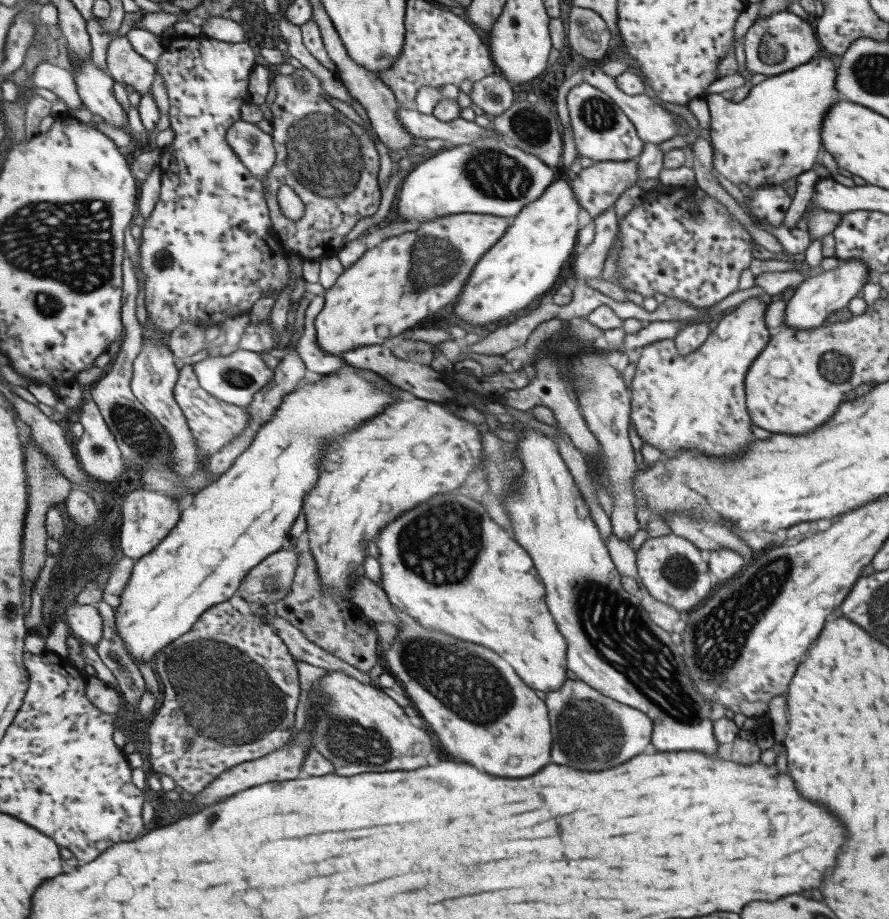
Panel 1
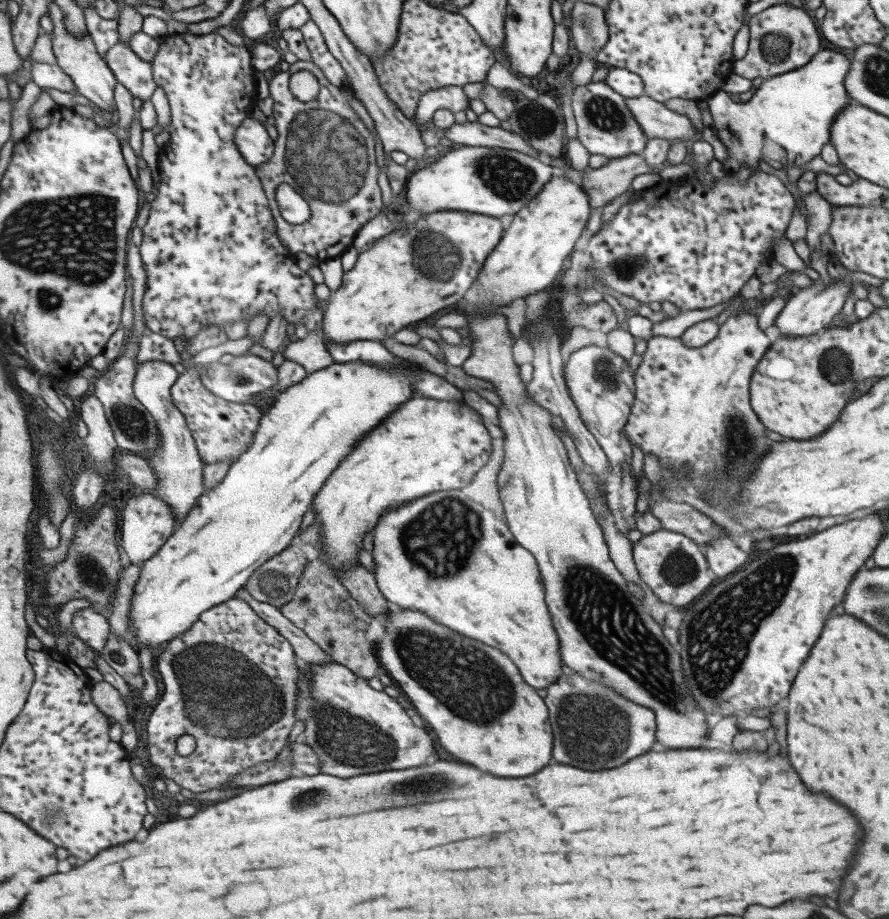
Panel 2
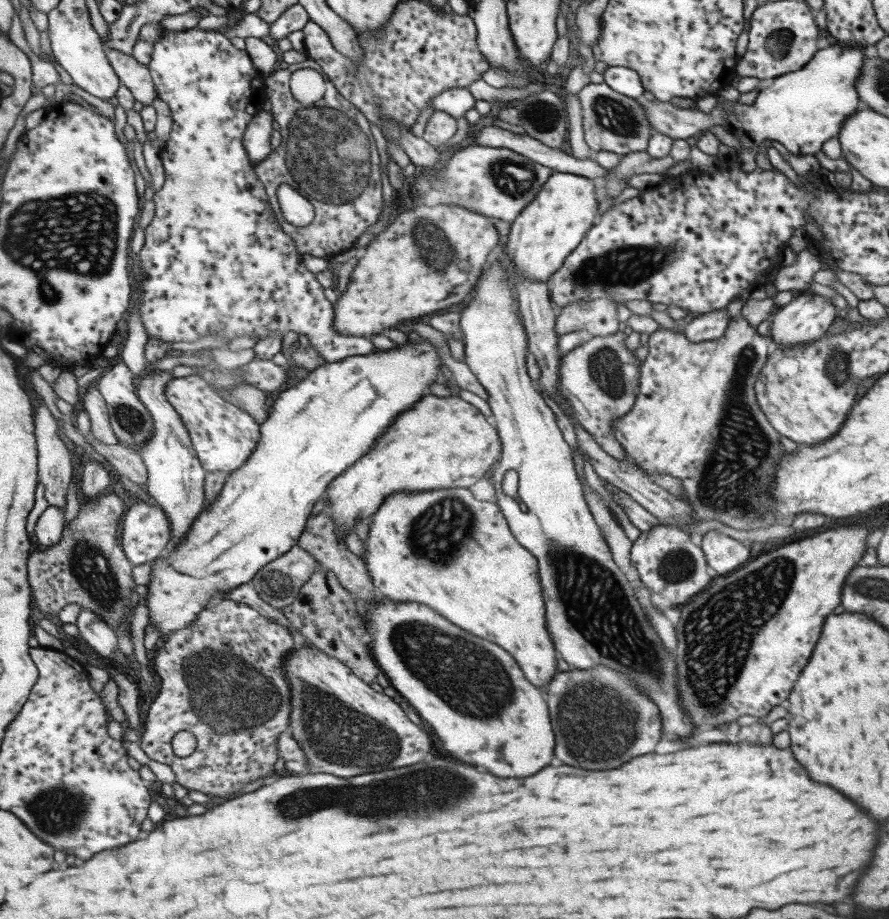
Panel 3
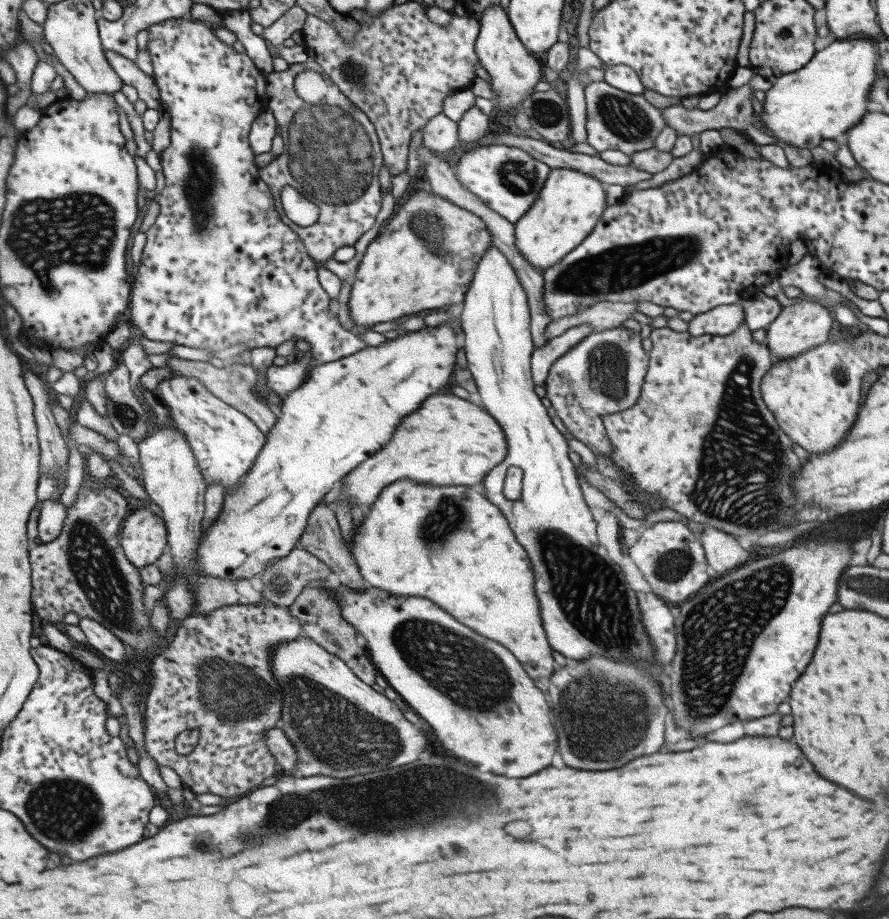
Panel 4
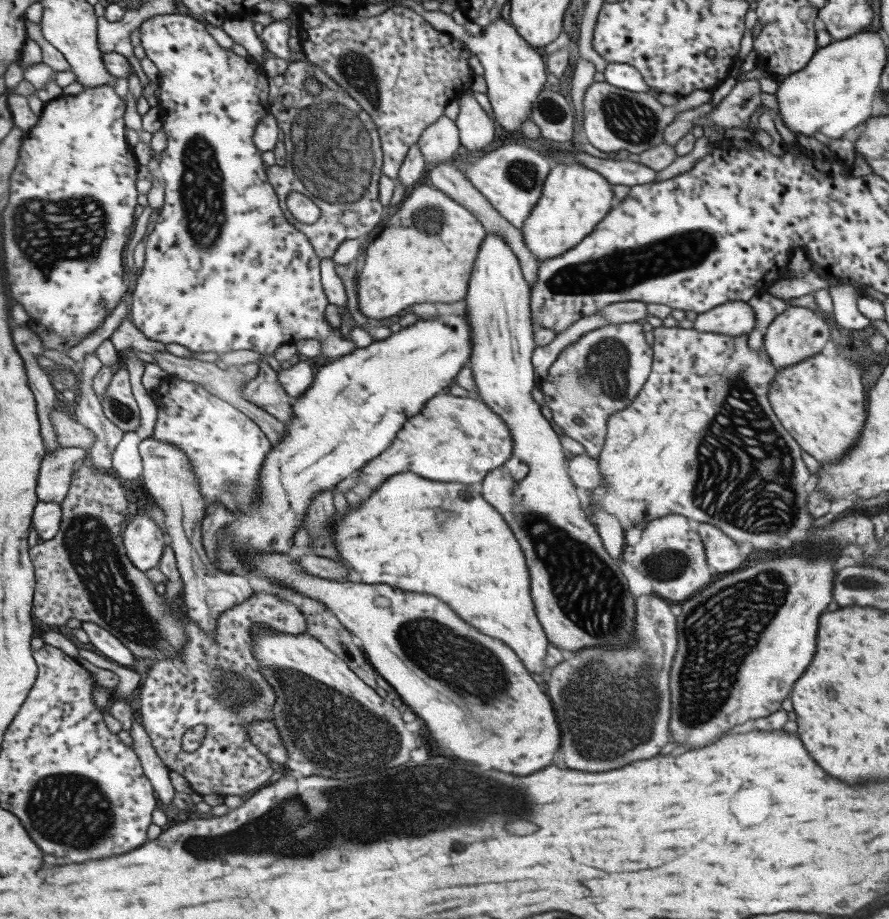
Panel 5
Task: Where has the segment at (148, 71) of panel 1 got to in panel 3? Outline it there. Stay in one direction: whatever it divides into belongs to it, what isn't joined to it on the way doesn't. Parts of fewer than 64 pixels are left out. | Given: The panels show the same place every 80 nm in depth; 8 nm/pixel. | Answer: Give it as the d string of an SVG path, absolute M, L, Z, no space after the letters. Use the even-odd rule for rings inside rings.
M108 48L108 57L123 85L128 86L137 101L151 106L159 96L152 72L134 56Z

